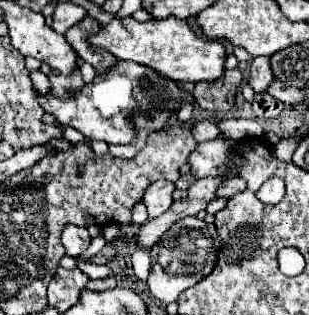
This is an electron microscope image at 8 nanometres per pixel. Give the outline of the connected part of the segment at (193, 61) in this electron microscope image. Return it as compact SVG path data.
M132 16L114 18L90 38L90 44L114 54L120 60L130 60L148 66L160 76L170 78L174 82L214 82L216 78L220 78L220 72L224 72L226 60L226 48L222 42L212 42L204 36L194 34L186 20L178 20L174 16L166 20L148 22L138 22Z

